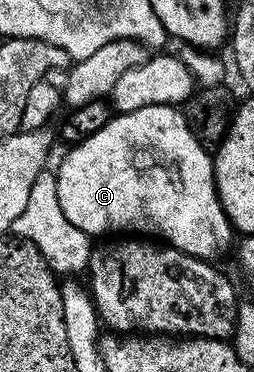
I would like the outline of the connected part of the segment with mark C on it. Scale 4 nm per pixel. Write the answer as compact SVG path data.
M166 103L146 105L142 109L134 109L125 115L117 114L115 117L109 118L108 124L105 127L98 129L92 135L83 136L79 142L80 144L61 161L60 168L54 171L57 181L58 203L62 207L62 213L66 215L66 219L70 221L71 225L84 230L91 237L104 235L107 231L116 231L112 233L128 233L131 232L128 230L133 227L136 230L133 232L139 233L141 236L155 237L157 240L163 241L167 246L177 247L182 253L193 255L195 259L206 259L209 261L215 260L215 255L222 254L228 246L229 248L233 246L234 237L232 239L232 235L234 236L234 228L228 221L228 214L224 212L223 205L220 204L220 198L216 192L216 179L212 176L213 156L209 154L204 144L198 142L194 137L194 133L190 133L190 129L184 120L183 110Z

